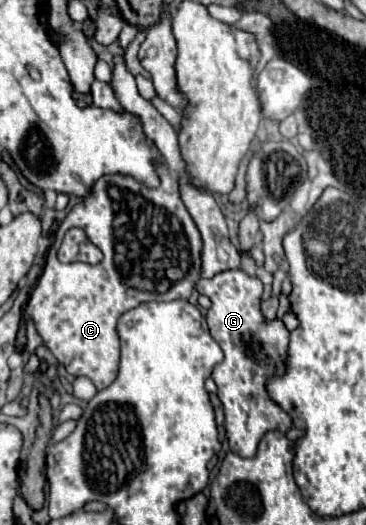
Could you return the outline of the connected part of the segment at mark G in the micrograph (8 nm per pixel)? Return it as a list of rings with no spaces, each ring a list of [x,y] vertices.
[[[225,270],[213,278],[201,278],[197,282],[197,290],[199,294],[209,296],[213,302],[213,306],[207,310],[207,324],[211,336],[225,354],[223,362],[213,368],[211,378],[219,388],[217,396],[225,410],[229,448],[243,458],[253,458],[257,452],[257,444],[265,432],[287,432],[293,426],[289,414],[285,414],[265,390],[267,378],[273,376],[277,370],[283,370],[289,330],[283,326],[281,320],[263,320],[259,308],[263,284],[257,278],[247,276],[243,270]]]

